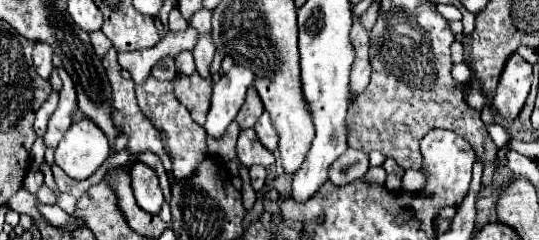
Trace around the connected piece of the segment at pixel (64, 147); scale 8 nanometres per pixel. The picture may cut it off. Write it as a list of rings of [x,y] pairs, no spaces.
[[[88,117],[74,123],[56,149],[56,165],[72,179],[88,179],[110,155],[108,139]]]

